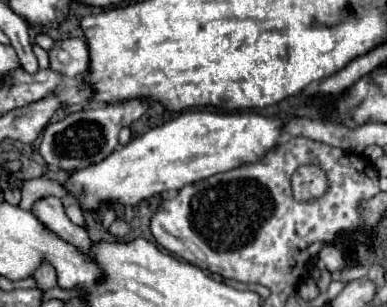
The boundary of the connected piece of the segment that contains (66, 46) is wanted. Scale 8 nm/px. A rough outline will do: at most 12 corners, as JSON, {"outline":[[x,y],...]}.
{"outline":[[85,39],[55,41],[51,69],[75,77],[89,69]]}

